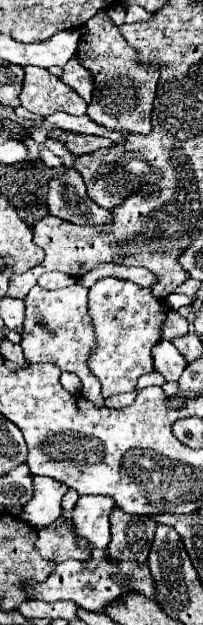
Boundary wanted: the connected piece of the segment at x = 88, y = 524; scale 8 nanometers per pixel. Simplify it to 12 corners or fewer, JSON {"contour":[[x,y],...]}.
{"contour":[[80,496],[72,520],[96,550],[110,540],[110,496]]}

